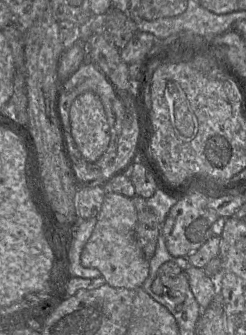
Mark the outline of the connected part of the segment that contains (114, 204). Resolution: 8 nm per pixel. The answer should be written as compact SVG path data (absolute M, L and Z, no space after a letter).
M106 192L96 218L94 230L82 249L80 263L83 267L97 269L111 287L140 288L149 275L149 260L145 258L135 236L137 212L132 198Z

